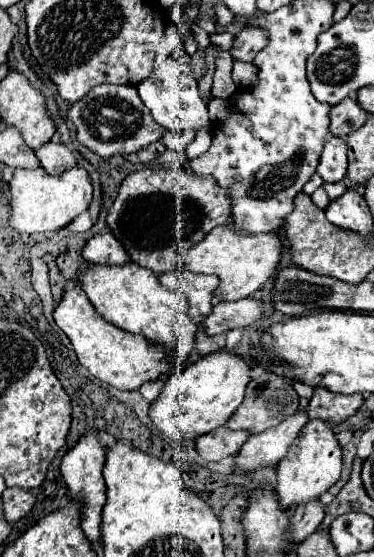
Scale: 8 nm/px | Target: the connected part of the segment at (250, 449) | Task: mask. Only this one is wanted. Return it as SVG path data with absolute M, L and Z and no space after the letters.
M297 412L289 416L283 424L269 428L257 436L249 436L235 456L235 468L243 474L257 470L259 466L277 464L293 444L295 436L299 436L301 428L307 424L307 412Z

